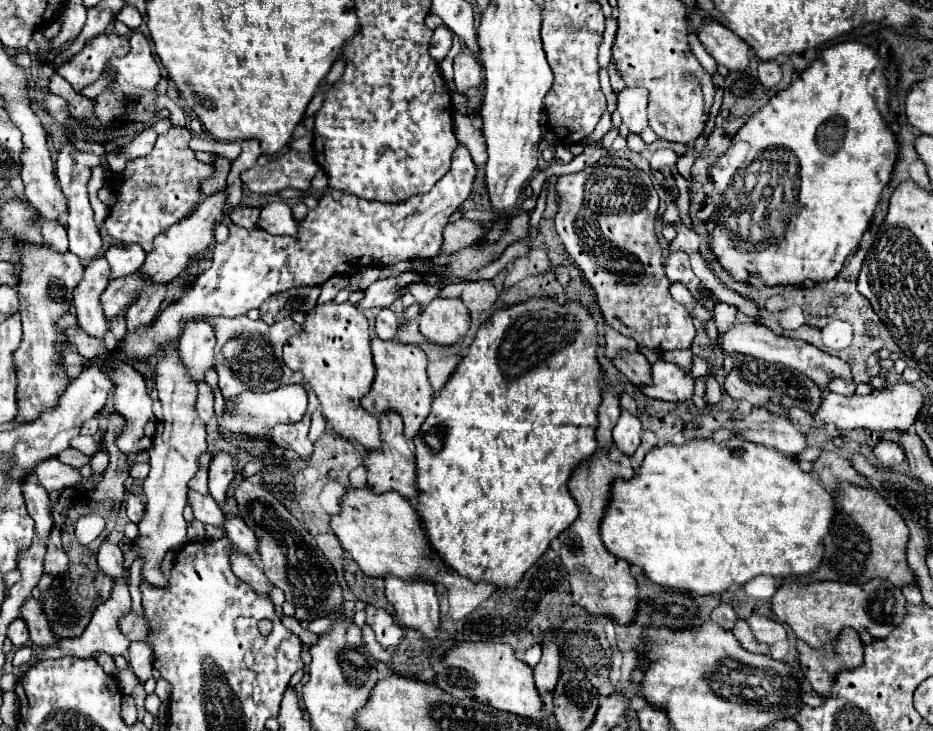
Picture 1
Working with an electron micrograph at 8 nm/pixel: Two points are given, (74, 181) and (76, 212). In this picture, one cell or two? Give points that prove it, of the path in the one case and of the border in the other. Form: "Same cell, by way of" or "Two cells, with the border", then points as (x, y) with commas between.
Same cell, by way of (81, 197)

